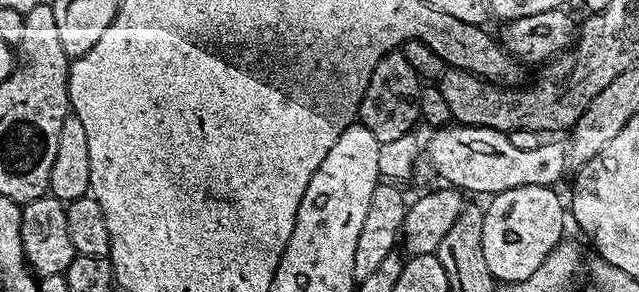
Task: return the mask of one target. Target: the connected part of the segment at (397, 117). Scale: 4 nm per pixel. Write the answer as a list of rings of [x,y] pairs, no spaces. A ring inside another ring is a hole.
[[[400,50],[387,52],[385,57],[377,63],[369,79],[369,86],[365,91],[359,106],[358,120],[363,127],[373,133],[379,143],[394,141],[396,138],[410,134],[415,123],[420,120],[420,93],[423,85],[413,65],[409,64]]]

